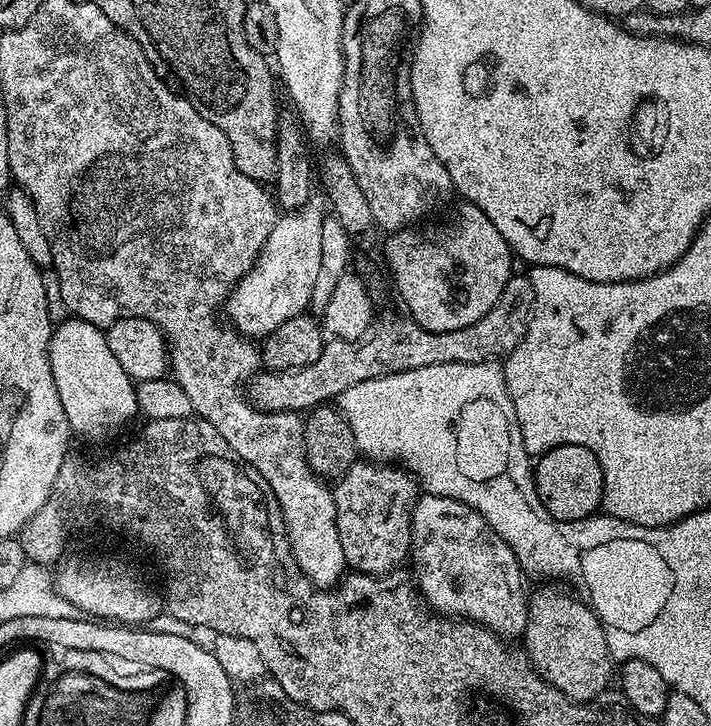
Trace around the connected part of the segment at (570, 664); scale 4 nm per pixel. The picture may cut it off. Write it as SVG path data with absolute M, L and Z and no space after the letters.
M559 583L538 589L533 596L531 593L527 601L527 626L522 633L524 652L539 675L568 700L592 703L607 691L614 661L596 612L585 601L574 600L572 591L565 592L556 584Z

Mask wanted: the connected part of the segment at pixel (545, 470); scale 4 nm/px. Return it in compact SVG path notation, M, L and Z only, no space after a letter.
M558 446L535 461L534 475L538 498L552 515L553 521L585 520L601 507L604 499L604 479L598 458L586 446Z

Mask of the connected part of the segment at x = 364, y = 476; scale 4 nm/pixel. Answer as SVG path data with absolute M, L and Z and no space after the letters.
M357 462L346 470L346 474L339 477L334 484L334 495L336 497L336 535L335 539L340 540L340 548L344 551L343 559L351 569L362 570L363 568L372 568L372 572L376 572L376 568L388 568L388 564L394 562L386 562L388 554L392 554L392 558L398 558L398 550L390 550L388 546L382 550L382 554L386 556L378 556L378 552L374 550L374 558L372 552L368 548L368 558L366 552L362 552L356 546L356 534L358 528L368 528L368 544L370 542L390 542L390 520L410 520L412 517L412 507L415 506L418 499L418 481L411 471L405 470L400 466L393 466L388 462Z

